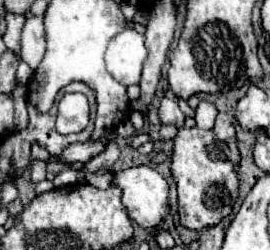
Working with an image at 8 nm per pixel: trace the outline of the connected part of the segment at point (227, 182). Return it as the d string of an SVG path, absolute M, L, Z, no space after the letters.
M219 113L215 127L205 131L199 127L179 129L173 139L171 173L179 191L179 219L187 229L205 229L221 223L233 211L237 201L237 167L239 151L235 137L235 121L229 113Z

